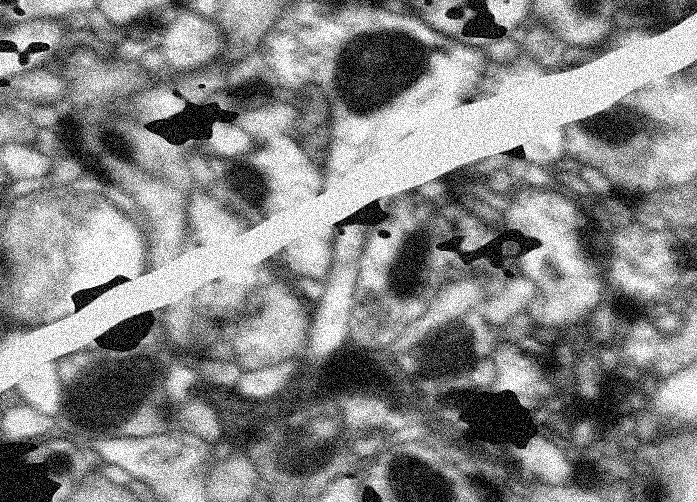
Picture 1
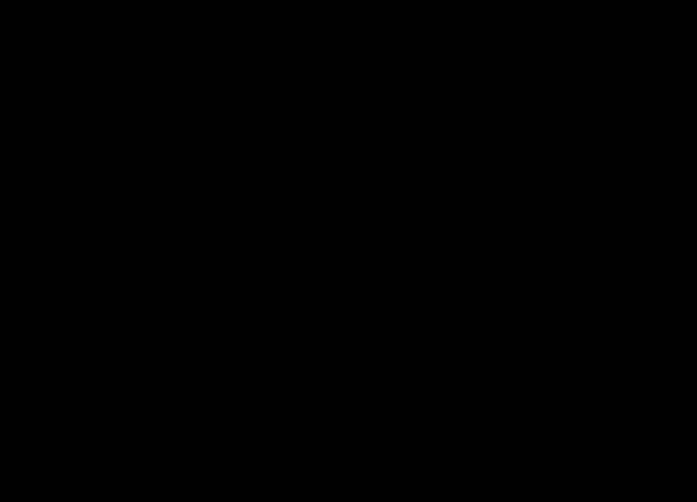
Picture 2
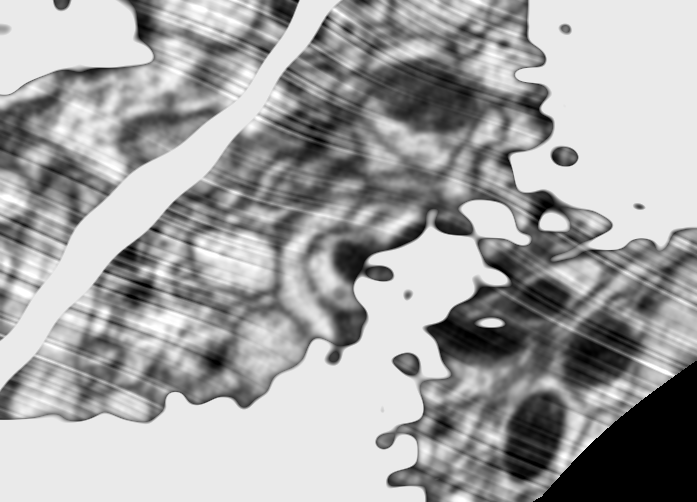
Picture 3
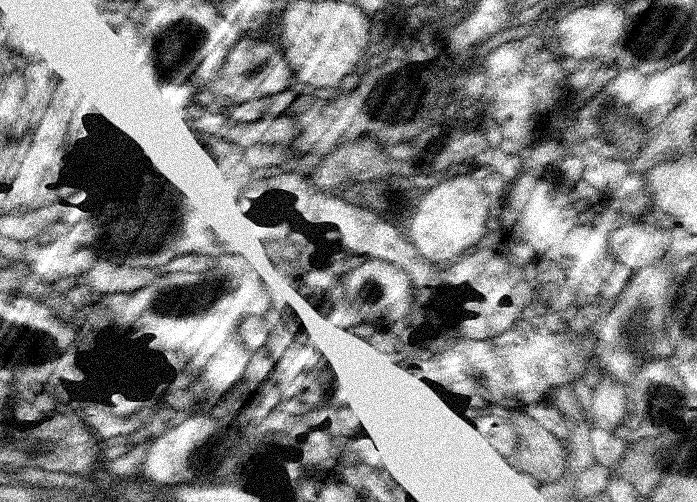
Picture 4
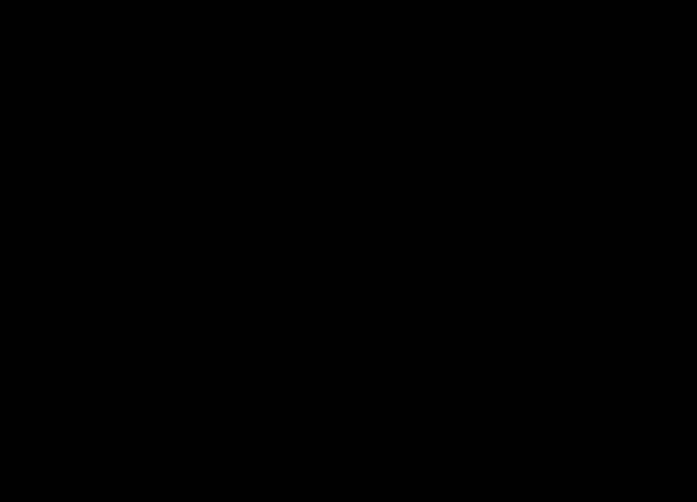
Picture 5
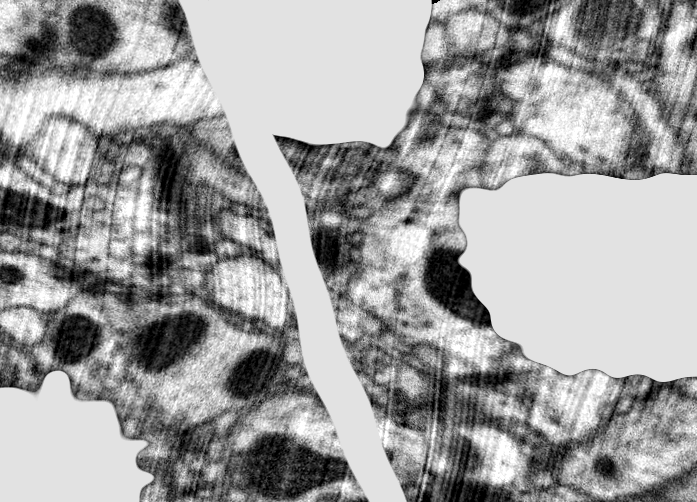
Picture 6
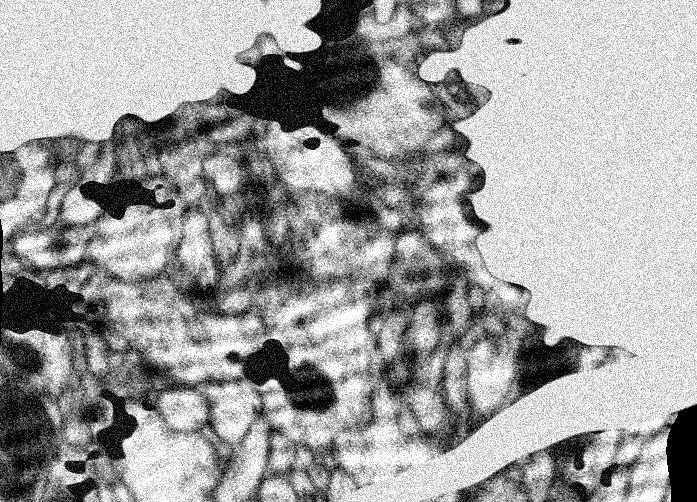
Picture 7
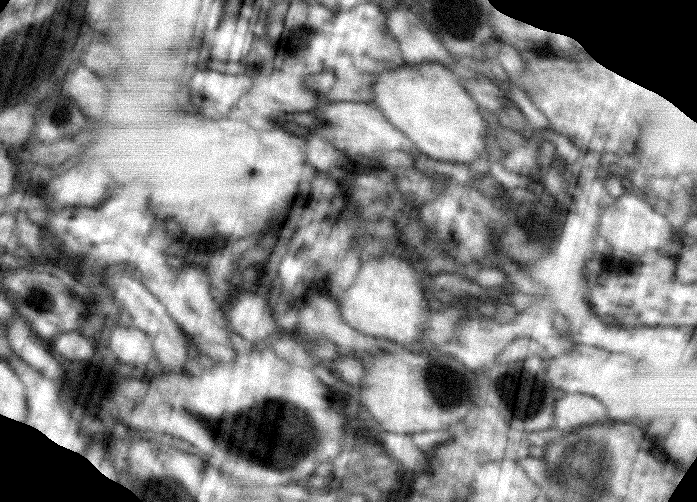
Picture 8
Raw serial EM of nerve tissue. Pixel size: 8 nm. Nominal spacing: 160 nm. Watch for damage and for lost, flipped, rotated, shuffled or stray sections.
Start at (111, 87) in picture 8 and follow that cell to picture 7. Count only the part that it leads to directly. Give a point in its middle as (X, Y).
(282, 452)

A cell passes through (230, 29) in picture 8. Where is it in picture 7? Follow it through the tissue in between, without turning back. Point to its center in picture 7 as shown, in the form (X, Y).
(187, 410)

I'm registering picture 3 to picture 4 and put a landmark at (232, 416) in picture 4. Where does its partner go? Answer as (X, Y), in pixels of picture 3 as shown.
(501, 294)

